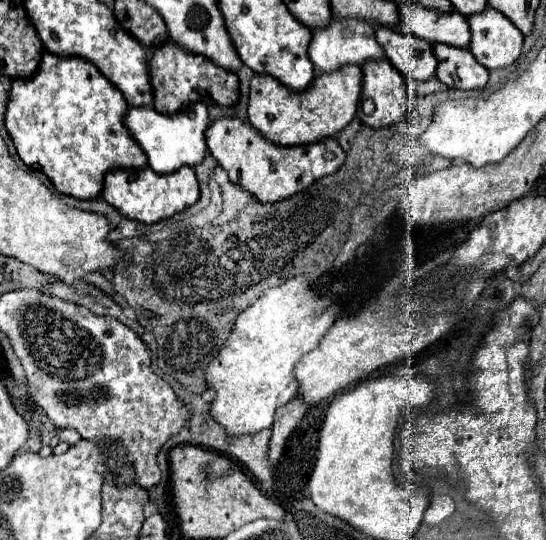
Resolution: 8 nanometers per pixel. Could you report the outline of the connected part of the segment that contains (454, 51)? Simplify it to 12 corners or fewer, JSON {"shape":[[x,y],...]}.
{"shape":[[434,43],[436,77],[484,89],[488,71],[468,49]]}

